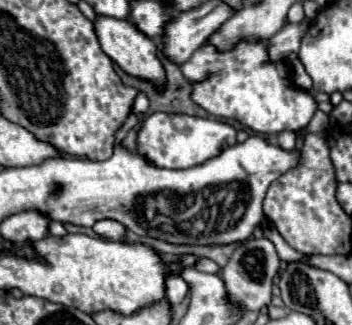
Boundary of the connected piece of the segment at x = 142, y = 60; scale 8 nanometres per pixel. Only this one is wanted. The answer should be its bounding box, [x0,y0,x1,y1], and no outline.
[95,16,167,92]

